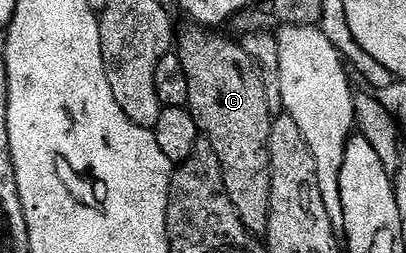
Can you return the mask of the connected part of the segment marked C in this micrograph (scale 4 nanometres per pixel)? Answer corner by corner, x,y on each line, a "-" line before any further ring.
186,26
186,29
179,31
176,36
176,55
180,58
180,66
184,66
184,74
188,74
188,105
190,113
194,115
194,121
198,124
198,131
216,150
216,158
220,158
220,170
224,174
224,186
228,190
228,198
232,198
232,206
236,206
236,214
240,214
240,222
248,231
255,234
265,233
270,217
270,203
272,202
272,190
270,189
270,159
268,158
268,134
270,133
270,100
266,97
266,84
258,77
258,72
254,69
254,64
250,61
250,56
238,44
233,44
230,40
225,40
214,30
207,30
201,26

